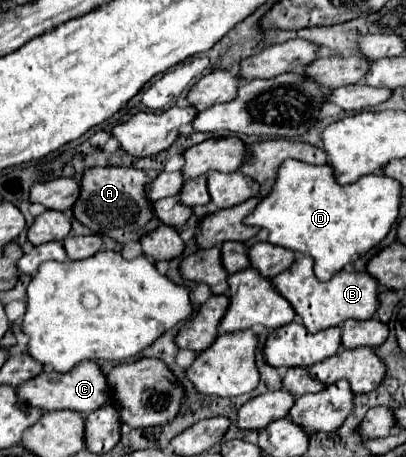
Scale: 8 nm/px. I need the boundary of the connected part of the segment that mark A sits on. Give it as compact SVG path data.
M88 168L80 180L80 194L72 206L74 218L90 228L94 234L110 236L118 244L142 238L160 222L146 198L146 184L150 178L138 168Z

